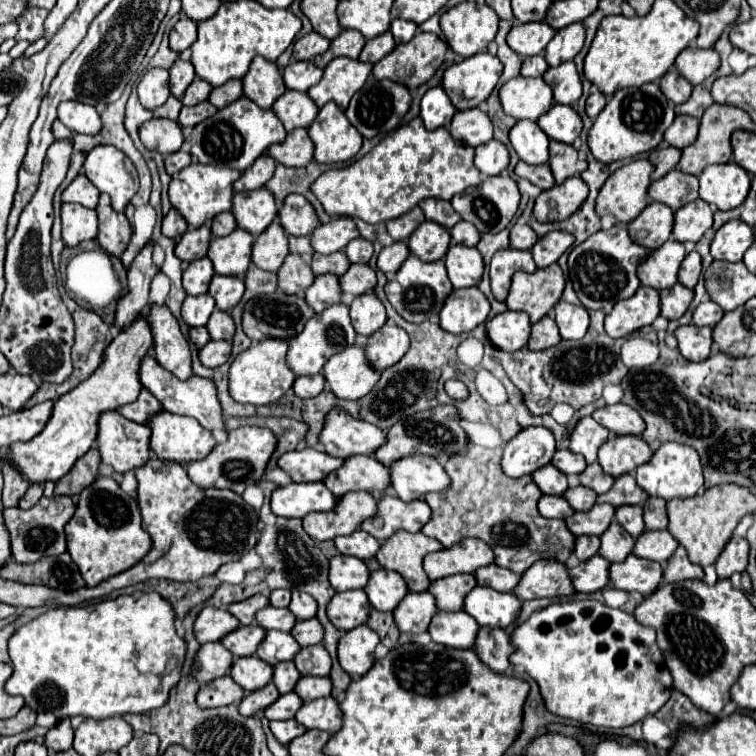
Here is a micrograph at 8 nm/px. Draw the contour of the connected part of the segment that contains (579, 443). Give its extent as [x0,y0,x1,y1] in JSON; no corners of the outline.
[570,417,608,463]

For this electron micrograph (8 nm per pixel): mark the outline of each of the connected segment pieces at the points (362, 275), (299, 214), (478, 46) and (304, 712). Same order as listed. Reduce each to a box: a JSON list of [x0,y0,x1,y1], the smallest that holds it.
[[340,265,376,295],[280,195,318,235],[440,1,498,59],[296,697,342,733]]

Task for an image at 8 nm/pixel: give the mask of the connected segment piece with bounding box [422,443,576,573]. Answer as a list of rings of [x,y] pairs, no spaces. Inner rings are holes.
[[[474,443],[468,445],[468,453],[450,457],[444,469],[452,479],[452,489],[448,489],[448,493],[428,493],[428,497],[424,497],[432,509],[432,521],[424,525],[422,533],[438,539],[444,547],[452,547],[466,537],[482,539],[492,547],[496,565],[516,573],[524,573],[538,559],[558,557],[560,553],[570,555],[576,537],[568,531],[566,523],[540,517],[536,503],[542,497],[542,491],[538,485],[532,477],[506,477],[500,467],[500,459],[502,449],[484,449]],[[548,535],[558,535],[560,545],[552,547],[546,541]]]

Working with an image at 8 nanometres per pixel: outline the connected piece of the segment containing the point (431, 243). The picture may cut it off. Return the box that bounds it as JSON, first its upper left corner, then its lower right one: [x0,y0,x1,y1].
[410,221,450,261]

